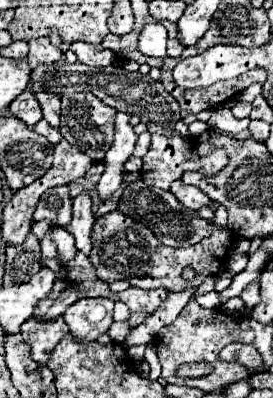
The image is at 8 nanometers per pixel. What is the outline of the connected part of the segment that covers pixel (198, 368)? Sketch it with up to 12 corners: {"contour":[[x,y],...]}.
{"contour":[[185,365],[179,369],[183,377],[207,375],[205,365]]}

